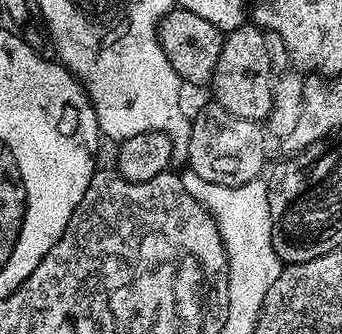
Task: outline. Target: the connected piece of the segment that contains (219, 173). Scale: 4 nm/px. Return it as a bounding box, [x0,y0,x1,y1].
[185,101,268,186]

